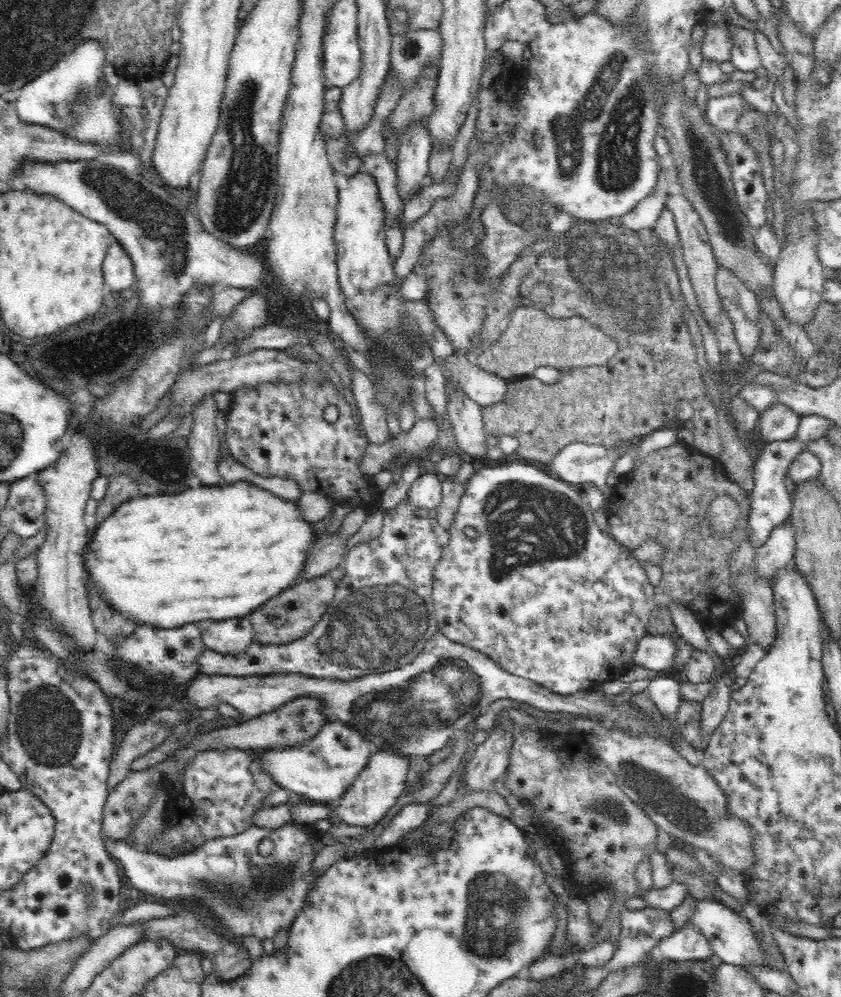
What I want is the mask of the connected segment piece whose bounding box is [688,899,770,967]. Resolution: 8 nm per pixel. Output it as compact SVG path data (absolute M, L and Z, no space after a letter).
M696 900L693 914L690 916L690 923L694 923L712 946L712 951L722 959L722 962L735 964L741 967L746 964L753 964L756 967L768 967L769 956L761 948L760 940L756 930L750 924L748 917L722 905L715 900Z

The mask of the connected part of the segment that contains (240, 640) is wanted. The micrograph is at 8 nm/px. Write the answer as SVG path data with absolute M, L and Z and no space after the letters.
M234 617L226 620L214 620L211 626L204 630L204 644L218 654L242 654L252 644L253 627L251 618Z

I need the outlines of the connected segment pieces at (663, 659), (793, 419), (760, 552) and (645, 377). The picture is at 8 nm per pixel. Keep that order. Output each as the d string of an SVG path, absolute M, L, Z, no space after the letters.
M647 633L640 640L636 654L632 658L634 664L660 672L673 668L676 660L676 639L672 635L653 635Z
M772 404L767 414L761 416L768 442L792 438L796 434L800 417L785 404Z
M789 520L774 528L770 538L755 550L753 571L760 578L772 580L777 570L786 566L795 554L795 536Z
M594 220L579 221L572 226L566 234L560 236L559 244L557 246L549 248L540 254L540 256L533 258L532 263L528 266L530 274L528 274L528 276L524 276L524 280L522 280L522 284L520 284L520 294L522 298L528 299L530 297L530 292L534 290L534 286L536 286L538 282L541 282L541 284L547 284L547 286L551 288L554 301L550 301L543 308L544 312L552 318L582 316L583 318L588 319L594 324L594 326L598 326L605 334L613 336L615 341L618 341L620 351L618 352L618 362L612 365L604 364L602 367L562 369L560 370L560 378L556 381L556 384L552 385L543 384L542 381L534 376L510 380L508 384L508 391L506 392L505 398L502 402L482 407L482 420L486 434L495 435L498 438L502 435L517 438L519 446L515 452L518 453L518 456L522 456L522 461L525 459L533 460L550 467L552 460L554 460L554 456L556 456L556 454L558 454L564 446L574 441L604 445L606 447L621 447L624 445L624 448L628 447L628 444L630 443L638 443L636 440L643 439L646 435L650 435L653 431L673 425L677 421L676 410L674 409L676 408L677 402L680 400L686 400L691 403L695 409L692 417L694 430L689 434L690 444L694 448L698 449L702 454L711 456L715 460L718 460L719 454L722 454L723 451L723 444L721 436L719 435L717 408L713 404L711 397L708 395L707 388L705 387L703 375L700 373L699 365L697 364L697 356L692 349L692 338L684 320L682 320L681 311L676 305L673 305L672 300L669 300L668 292L670 292L670 290L667 290L666 285L668 285L668 282L679 282L676 267L667 250L664 251L661 246L658 246L658 253L660 253L660 263L662 263L661 275L657 272L657 260L655 259L655 256L652 256L648 250L646 250L646 247L640 240L638 240L638 235L634 230L624 228L623 226L610 223L606 220Z

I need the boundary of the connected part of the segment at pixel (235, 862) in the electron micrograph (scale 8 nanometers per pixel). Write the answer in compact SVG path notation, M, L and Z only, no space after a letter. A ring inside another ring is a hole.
M292 822L276 830L253 825L245 832L236 833L234 836L206 840L190 854L170 857L132 846L126 841L113 840L107 834L103 834L106 850L110 856L118 858L122 863L129 878L129 886L158 898L182 898L182 900L186 898L195 902L202 900L210 920L219 918L235 936L256 936L262 941L265 938L272 940L280 929L287 931L300 908L306 904L308 888L311 882L320 876L320 873L312 871L312 861L317 853L314 844L319 838L320 835L310 827L294 825ZM266 837L270 838L275 846L269 855L263 856L258 853L258 844Z

